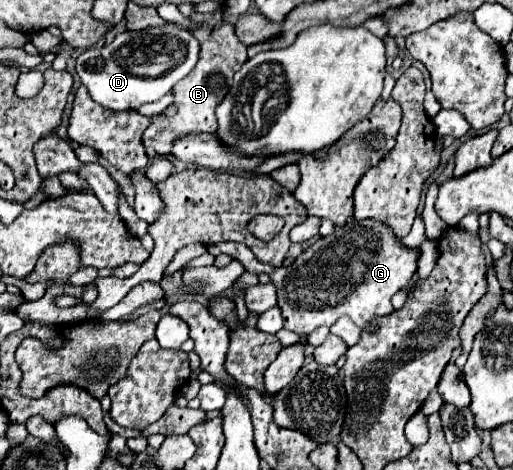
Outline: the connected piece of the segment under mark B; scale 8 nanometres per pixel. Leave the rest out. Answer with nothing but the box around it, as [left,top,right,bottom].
[144,19,246,155]

